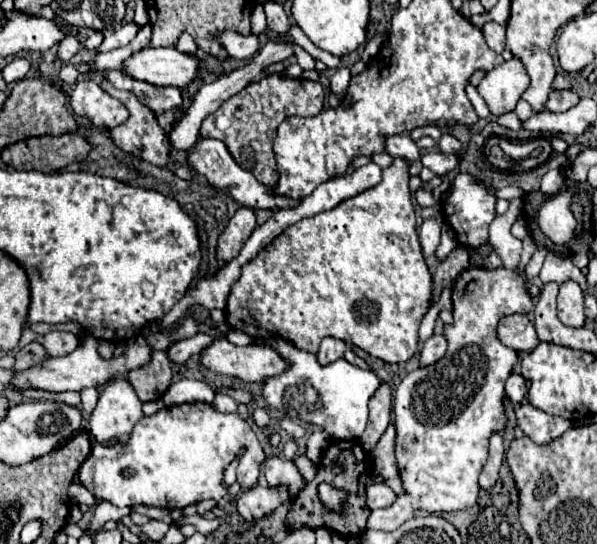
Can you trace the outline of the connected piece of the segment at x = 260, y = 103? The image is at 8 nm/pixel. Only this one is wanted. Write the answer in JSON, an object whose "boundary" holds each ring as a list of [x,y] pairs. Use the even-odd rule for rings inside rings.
{"boundary":[[[274,73],[274,75],[264,77],[262,81],[250,83],[240,93],[224,101],[212,115],[204,119],[200,135],[204,139],[224,141],[230,155],[240,167],[252,171],[254,177],[266,187],[274,187],[280,177],[276,159],[272,153],[272,143],[276,139],[278,125],[290,115],[308,115],[308,117],[320,115],[324,109],[324,95],[326,93],[318,81],[288,79],[288,77],[280,77],[278,73]],[[222,117],[228,123],[228,127],[224,129],[222,129],[222,123],[218,123]]]}

